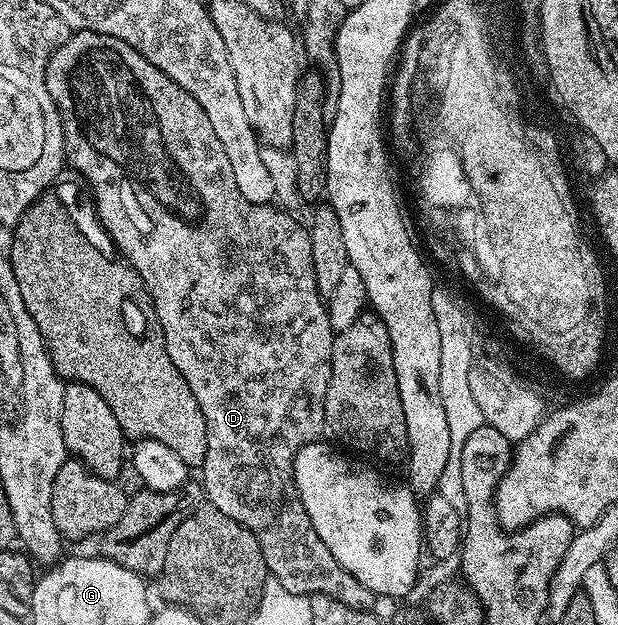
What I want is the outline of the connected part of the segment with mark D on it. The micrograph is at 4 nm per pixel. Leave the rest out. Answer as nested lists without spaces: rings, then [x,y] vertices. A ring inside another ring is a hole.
[[[71,31],[65,42],[50,55],[46,63],[46,85],[48,94],[52,94],[54,105],[62,119],[64,130],[65,163],[70,164],[86,179],[90,187],[89,195],[102,222],[106,233],[114,241],[114,247],[124,257],[127,264],[132,265],[140,274],[144,286],[150,291],[154,300],[154,309],[164,334],[164,342],[168,350],[168,358],[184,374],[184,382],[196,394],[196,402],[200,402],[200,410],[204,414],[204,422],[208,426],[208,454],[200,469],[202,484],[206,487],[206,496],[211,505],[230,518],[251,528],[262,546],[265,554],[266,567],[269,575],[288,586],[293,592],[335,596],[345,604],[357,608],[369,605],[371,591],[365,587],[349,569],[342,567],[332,550],[324,544],[324,538],[316,532],[312,518],[308,518],[308,510],[304,510],[304,502],[294,485],[294,453],[304,444],[313,444],[326,428],[326,391],[332,378],[332,350],[334,349],[335,330],[330,324],[326,300],[318,292],[316,274],[312,266],[312,242],[307,225],[297,224],[289,211],[275,206],[270,202],[259,202],[244,198],[236,187],[236,178],[232,174],[232,162],[228,162],[228,154],[220,138],[216,138],[216,130],[212,130],[212,122],[208,122],[208,114],[200,106],[200,102],[188,94],[179,84],[174,82],[164,70],[152,66],[148,58],[144,58],[132,46],[120,42],[120,38],[112,38],[99,32]]]

